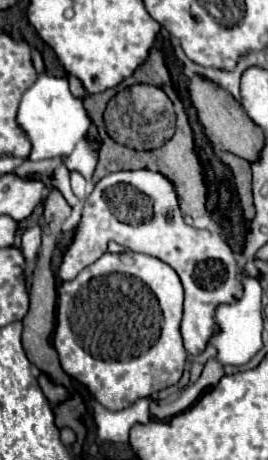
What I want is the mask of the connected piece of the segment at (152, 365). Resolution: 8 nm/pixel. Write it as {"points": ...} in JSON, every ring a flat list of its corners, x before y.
{"points":[[132,250,120,254,106,252,100,260,86,266,74,280,62,282,58,290,54,348,60,354,64,372,82,382,96,400,106,404,106,408,114,410,126,408,140,398,148,398,154,392,178,384,188,358,180,336,182,302,182,282,166,262]]}

